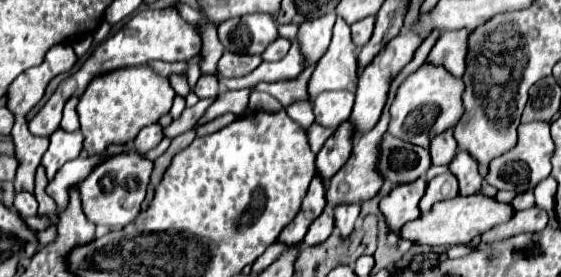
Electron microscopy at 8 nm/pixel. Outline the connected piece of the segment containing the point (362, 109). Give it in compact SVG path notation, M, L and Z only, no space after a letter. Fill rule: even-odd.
M404 31L404 33L400 33L400 35L396 35L376 57L374 57L374 61L362 71L362 75L358 77L358 87L356 87L356 103L354 103L354 111L352 111L352 115L350 115L350 119L358 119L358 123L362 123L362 131L358 133L358 135L362 135L362 133L366 133L366 131L370 131L376 123L378 123L378 119L380 119L380 115L382 115L382 109L384 109L384 105L386 105L386 99L388 99L388 91L390 91L390 83L396 79L396 75L412 61L412 57L414 57L414 53L416 53L416 49L422 45L422 37L418 37L416 33L410 33L410 31Z

